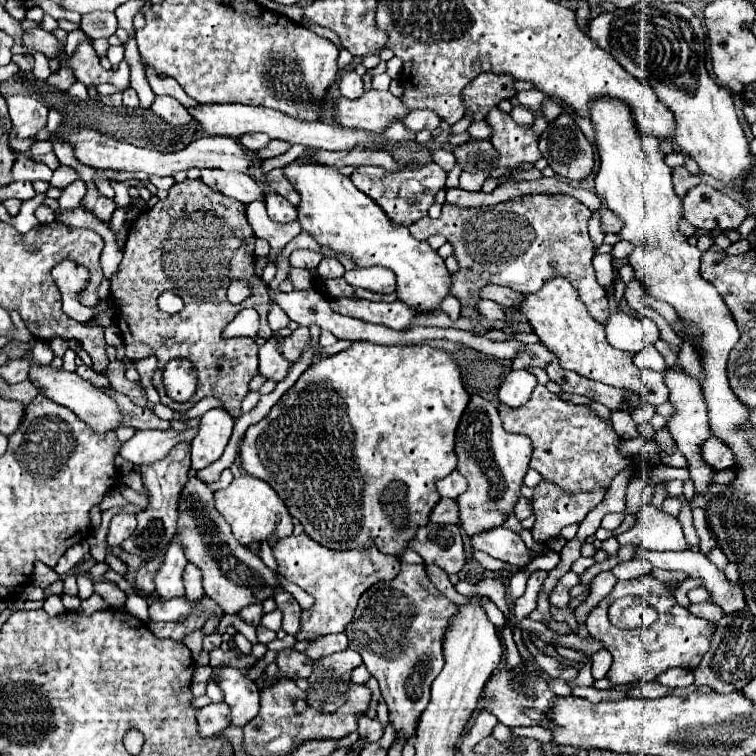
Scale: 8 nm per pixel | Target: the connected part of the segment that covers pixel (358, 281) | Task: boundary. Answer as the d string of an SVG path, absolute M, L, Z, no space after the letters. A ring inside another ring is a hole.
M354 268L344 274L344 280L350 286L366 288L380 294L390 294L396 290L396 278L388 268Z

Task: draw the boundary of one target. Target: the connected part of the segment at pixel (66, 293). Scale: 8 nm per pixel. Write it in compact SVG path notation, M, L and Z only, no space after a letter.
M64 260L52 270L52 278L62 294L62 306L64 312L74 318L76 322L88 322L92 316L100 314L102 310L110 308L108 300L102 300L96 308L96 312L84 304L80 304L80 292L86 288L86 282L90 282L90 272L72 260Z

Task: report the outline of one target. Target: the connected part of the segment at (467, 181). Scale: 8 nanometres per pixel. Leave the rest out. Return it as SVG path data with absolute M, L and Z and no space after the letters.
M462 172L460 174L460 188L466 190L466 192L478 192L484 184L484 180L488 178L486 172L476 172L476 174L470 174L470 172Z

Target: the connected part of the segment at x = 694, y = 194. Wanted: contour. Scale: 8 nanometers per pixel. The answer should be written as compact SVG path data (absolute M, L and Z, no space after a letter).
M706 184L694 186L682 200L682 208L684 218L702 232L734 230L748 216L748 210L728 196L728 192Z

